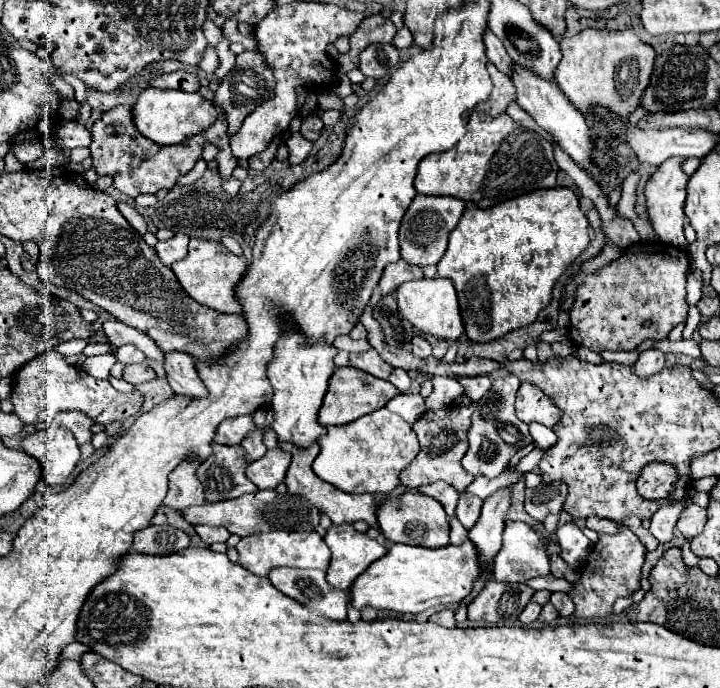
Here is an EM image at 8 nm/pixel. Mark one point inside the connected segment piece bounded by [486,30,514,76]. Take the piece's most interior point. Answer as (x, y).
(496, 53)

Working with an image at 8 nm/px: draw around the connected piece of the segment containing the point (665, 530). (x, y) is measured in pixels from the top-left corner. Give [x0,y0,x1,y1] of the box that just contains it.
[650,488,694,542]

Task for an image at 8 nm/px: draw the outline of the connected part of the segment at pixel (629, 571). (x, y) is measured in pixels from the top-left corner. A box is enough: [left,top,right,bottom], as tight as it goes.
[570,526,644,618]

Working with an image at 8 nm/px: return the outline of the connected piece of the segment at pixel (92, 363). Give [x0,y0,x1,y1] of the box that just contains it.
[86,354,116,380]

